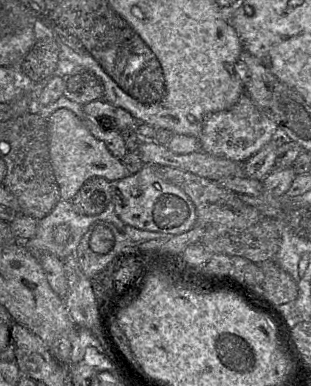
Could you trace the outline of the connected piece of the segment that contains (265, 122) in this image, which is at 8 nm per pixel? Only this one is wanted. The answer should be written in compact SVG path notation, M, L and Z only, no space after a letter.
M244 93L230 109L208 116L199 136L201 150L234 162L244 163L273 140L278 127L269 114L261 111Z

